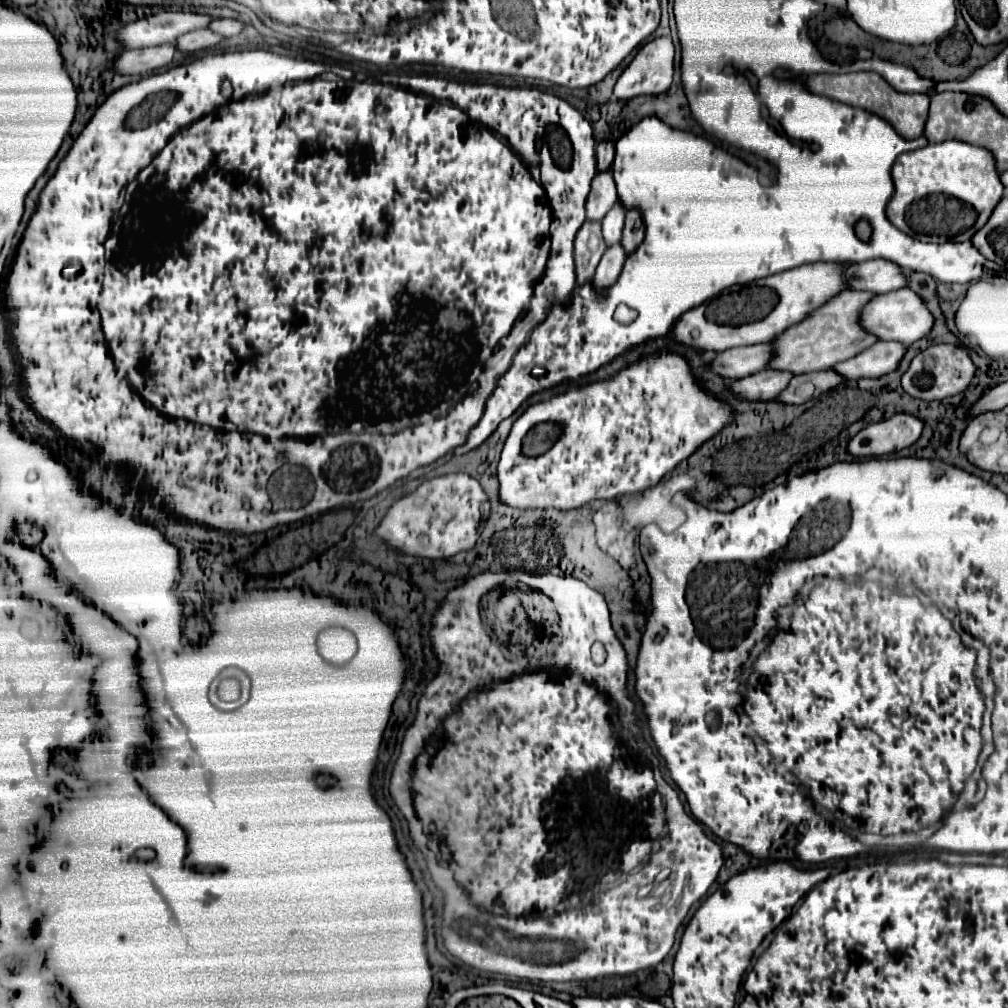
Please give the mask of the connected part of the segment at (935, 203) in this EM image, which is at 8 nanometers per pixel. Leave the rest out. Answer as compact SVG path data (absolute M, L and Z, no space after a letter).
M958 140L928 144L926 148L900 154L892 166L892 182L894 194L886 206L886 218L898 230L920 242L968 242L972 234L988 222L988 216L1000 202L1004 190L1000 174L996 174L992 154Z

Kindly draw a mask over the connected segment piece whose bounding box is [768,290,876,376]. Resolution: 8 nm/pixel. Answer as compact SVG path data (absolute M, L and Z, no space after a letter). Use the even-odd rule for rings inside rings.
M840 292L832 296L826 304L812 310L802 322L786 328L780 332L770 344L772 344L772 358L768 362L770 370L784 370L794 376L818 372L818 370L830 370L834 364L854 358L860 354L866 346L872 346L876 338L868 332L864 332L858 324L860 320L860 308L870 300L870 292Z

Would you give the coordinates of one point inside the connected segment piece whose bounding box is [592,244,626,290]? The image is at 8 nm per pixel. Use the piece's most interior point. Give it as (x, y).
(610, 266)

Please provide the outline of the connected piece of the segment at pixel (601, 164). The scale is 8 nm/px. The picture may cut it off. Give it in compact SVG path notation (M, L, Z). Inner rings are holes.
M600 142L596 148L596 160L598 160L598 172L606 172L612 168L614 160L614 146L612 142Z

